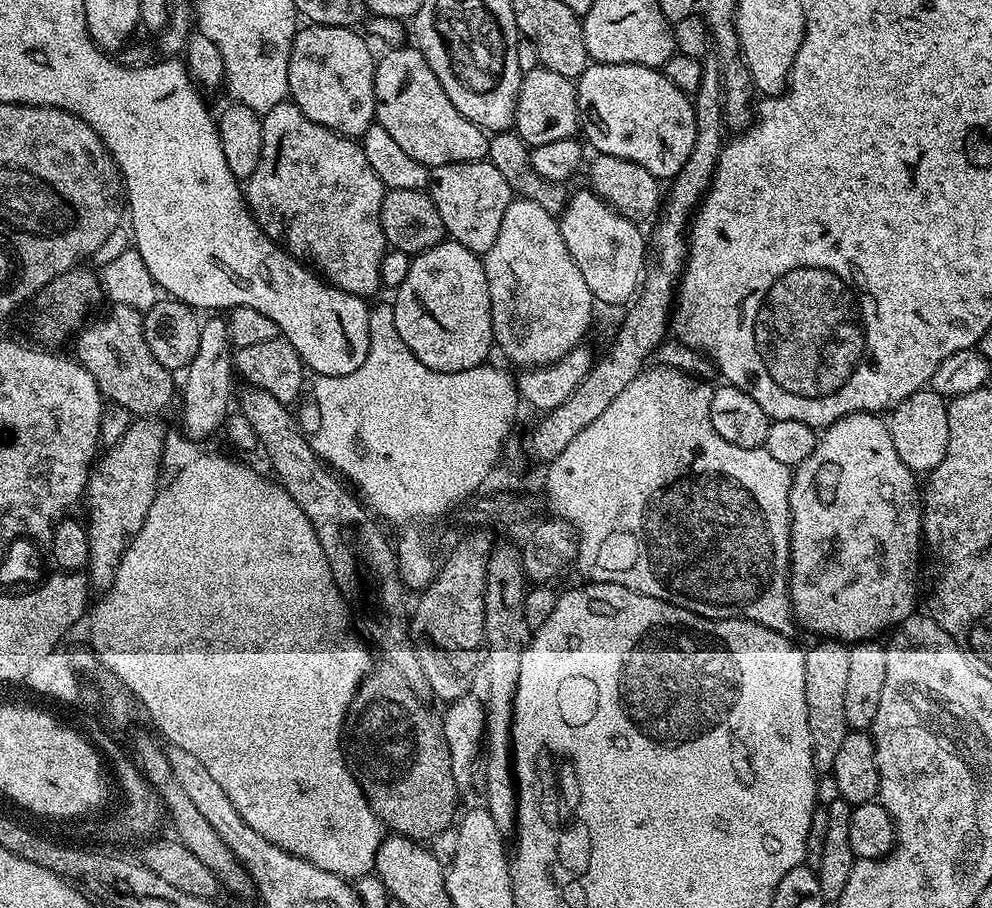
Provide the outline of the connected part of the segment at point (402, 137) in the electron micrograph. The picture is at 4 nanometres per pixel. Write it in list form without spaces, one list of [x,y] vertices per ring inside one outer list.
[[[403,46],[389,47],[388,53],[382,55],[376,61],[376,73],[374,74],[374,98],[376,99],[375,123],[382,126],[382,130],[390,133],[390,138],[414,158],[414,162],[422,162],[429,170],[447,164],[458,162],[470,162],[471,160],[483,160],[488,154],[489,133],[479,128],[454,102],[450,102],[450,94],[442,90],[442,82],[434,78],[434,70],[426,62],[426,58],[415,46],[402,48]]]

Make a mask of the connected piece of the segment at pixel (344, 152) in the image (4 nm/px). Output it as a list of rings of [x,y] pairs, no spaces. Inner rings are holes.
[[[291,102],[274,106],[269,112],[263,113],[262,119],[264,122],[262,126],[262,154],[258,158],[258,166],[254,170],[254,174],[250,174],[246,181],[248,209],[251,210],[252,217],[256,219],[256,225],[272,241],[280,245],[288,255],[293,256],[295,260],[319,274],[327,283],[332,284],[335,288],[340,288],[343,292],[372,298],[372,295],[378,290],[381,291],[382,288],[380,271],[382,270],[382,258],[386,251],[386,241],[380,215],[386,189],[378,178],[378,174],[374,174],[374,166],[370,166],[370,162],[366,162],[363,143],[357,142],[351,136],[342,136],[339,132],[330,130],[318,122],[312,122],[310,118],[306,118],[306,114],[302,114],[302,110],[298,110],[296,104]]]

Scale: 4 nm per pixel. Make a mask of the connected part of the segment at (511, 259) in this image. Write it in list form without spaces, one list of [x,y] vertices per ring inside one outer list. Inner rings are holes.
[[[513,199],[502,218],[498,238],[494,246],[483,253],[486,282],[490,286],[490,310],[492,311],[492,339],[497,349],[504,351],[504,356],[524,368],[539,368],[561,360],[588,332],[592,324],[594,301],[590,286],[582,278],[582,270],[574,266],[566,242],[562,242],[560,225],[557,217],[552,216],[538,202],[533,200]]]

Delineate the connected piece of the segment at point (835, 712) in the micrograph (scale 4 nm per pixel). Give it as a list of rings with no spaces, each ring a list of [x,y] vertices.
[[[827,638],[804,652],[806,666],[806,706],[812,739],[812,757],[817,773],[831,773],[834,757],[842,747],[842,738],[850,731],[845,713],[846,674],[849,673],[849,645]]]

